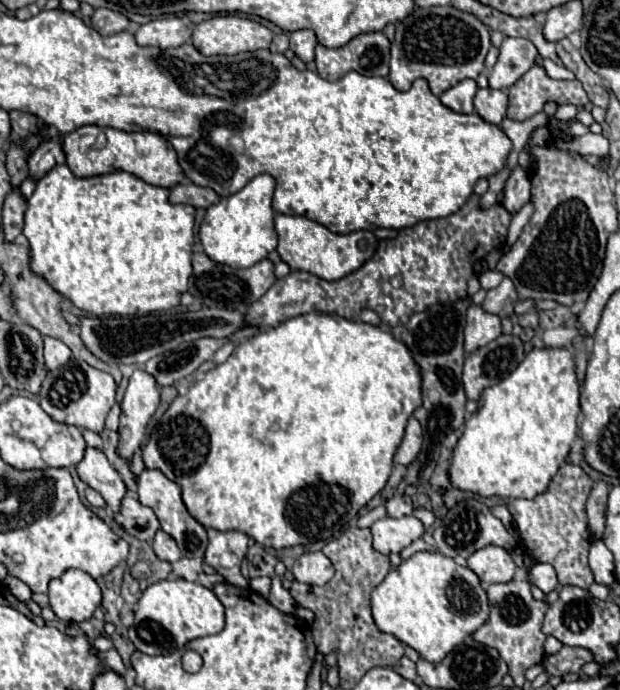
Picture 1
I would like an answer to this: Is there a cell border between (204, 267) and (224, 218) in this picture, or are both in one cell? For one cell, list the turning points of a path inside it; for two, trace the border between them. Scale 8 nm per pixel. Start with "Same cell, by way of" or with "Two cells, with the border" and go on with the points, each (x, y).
Two cells, with the border (201, 250), (204, 251), (213, 261), (225, 265), (230, 265), (231, 267), (236, 268), (252, 267), (253, 265), (259, 263), (259, 261), (268, 258)

